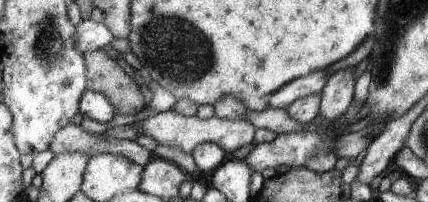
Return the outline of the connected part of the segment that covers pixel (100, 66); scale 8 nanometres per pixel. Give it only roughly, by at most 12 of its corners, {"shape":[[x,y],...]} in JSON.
{"shape":[[112,52],[84,53],[88,90],[108,96],[119,115],[137,115],[138,83]]}

